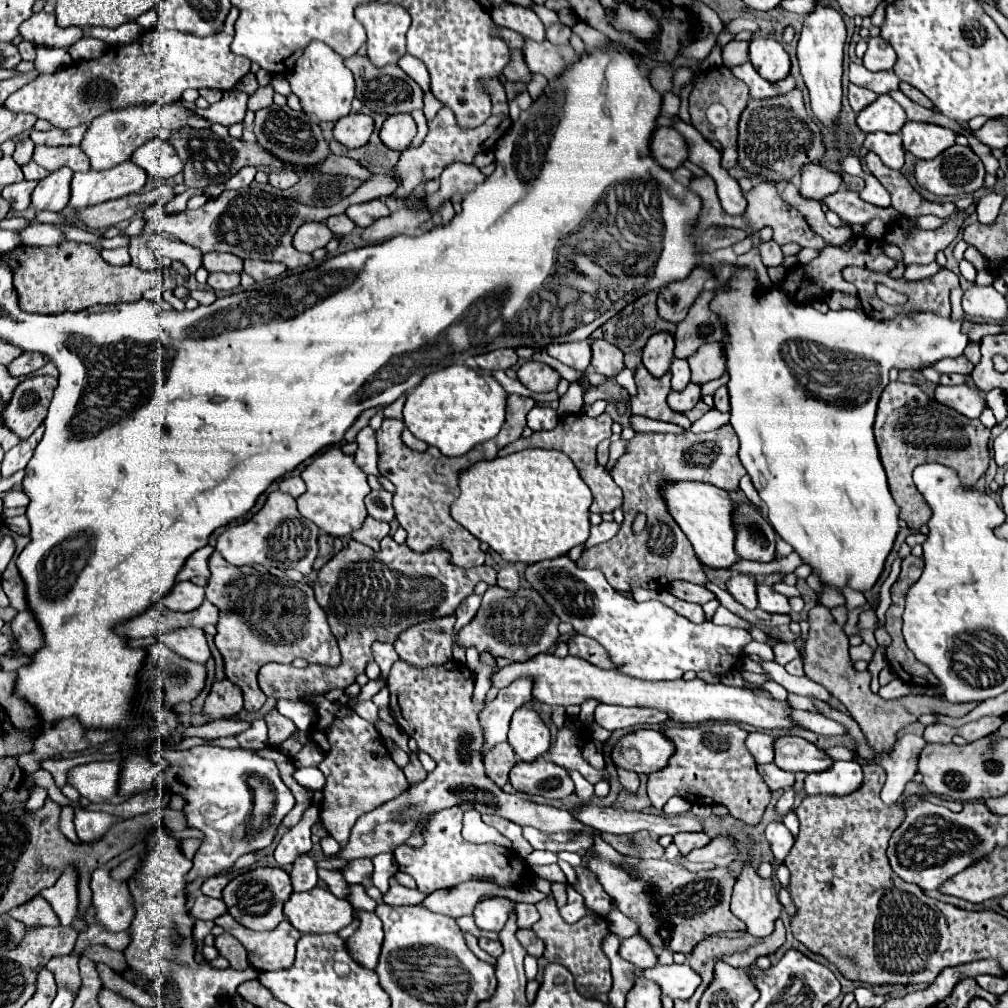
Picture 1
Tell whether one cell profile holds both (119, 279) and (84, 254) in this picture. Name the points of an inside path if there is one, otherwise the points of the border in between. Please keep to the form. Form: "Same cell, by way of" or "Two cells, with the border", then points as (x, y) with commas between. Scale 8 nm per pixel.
Same cell, by way of (105, 284)

